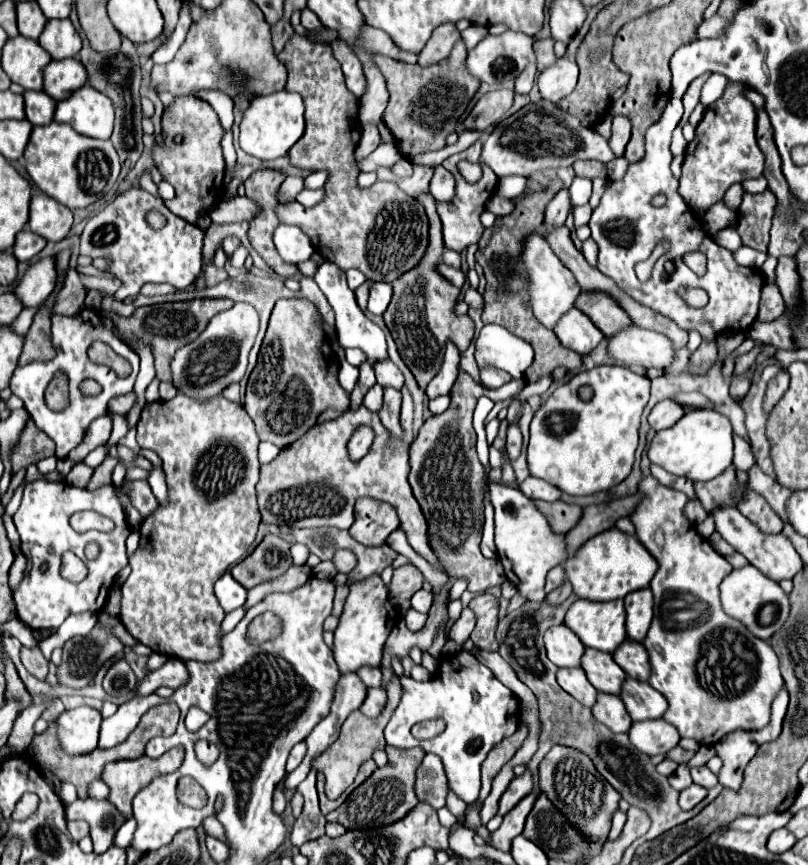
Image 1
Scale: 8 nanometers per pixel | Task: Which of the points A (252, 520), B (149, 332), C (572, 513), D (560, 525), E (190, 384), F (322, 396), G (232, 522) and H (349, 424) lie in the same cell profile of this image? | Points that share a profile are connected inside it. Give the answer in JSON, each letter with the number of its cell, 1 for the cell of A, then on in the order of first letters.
{"A":1,"B":2,"C":3,"D":3,"E":4,"F":5,"G":1,"H":6}

